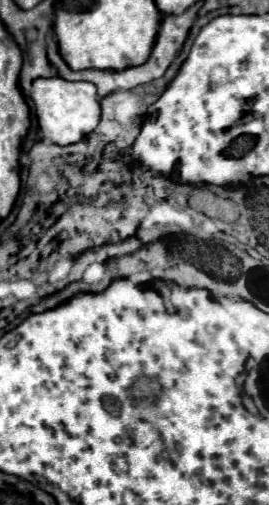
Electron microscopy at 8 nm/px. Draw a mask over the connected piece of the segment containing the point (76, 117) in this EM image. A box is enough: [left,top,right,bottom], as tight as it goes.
[31,78,99,146]

